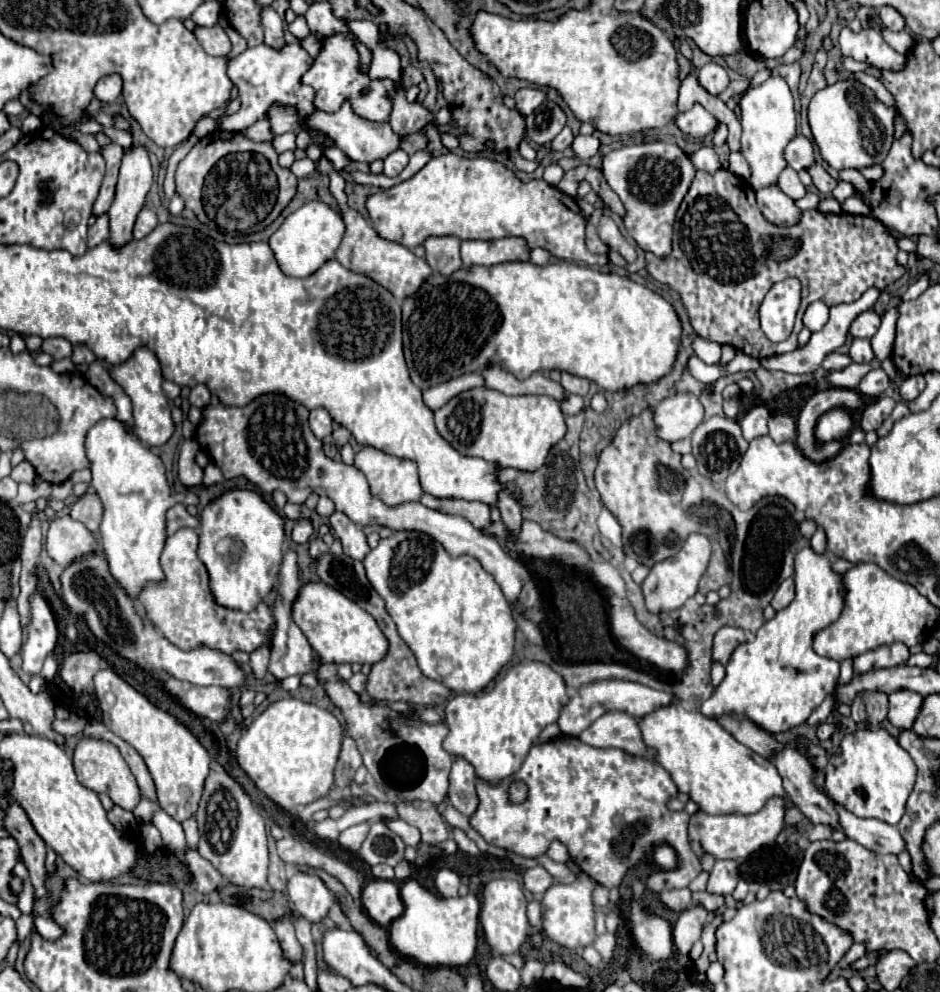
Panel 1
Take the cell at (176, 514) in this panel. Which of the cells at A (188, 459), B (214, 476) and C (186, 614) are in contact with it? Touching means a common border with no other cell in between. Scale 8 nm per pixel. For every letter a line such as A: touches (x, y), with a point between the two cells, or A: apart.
A: apart
B: apart
C: touches (180, 528)

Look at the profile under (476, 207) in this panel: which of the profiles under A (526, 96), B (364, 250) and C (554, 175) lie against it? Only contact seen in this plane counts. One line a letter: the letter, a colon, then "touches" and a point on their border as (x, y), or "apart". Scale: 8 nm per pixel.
A: apart
B: touches (387, 239)
C: touches (548, 183)

